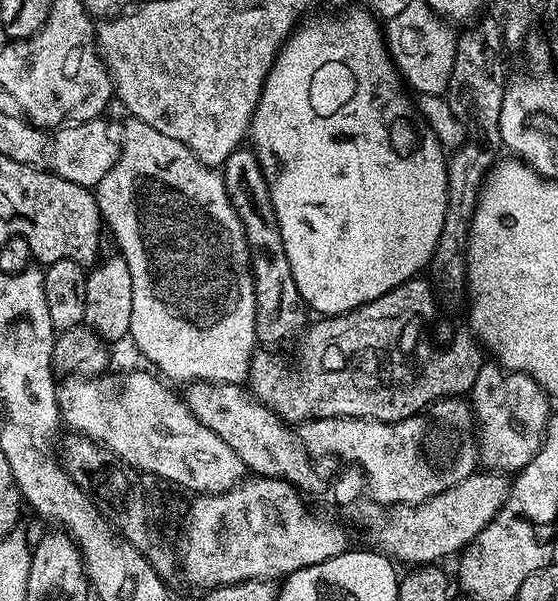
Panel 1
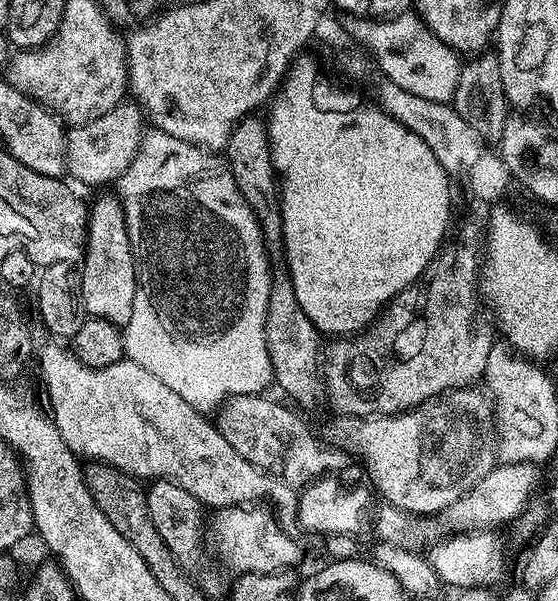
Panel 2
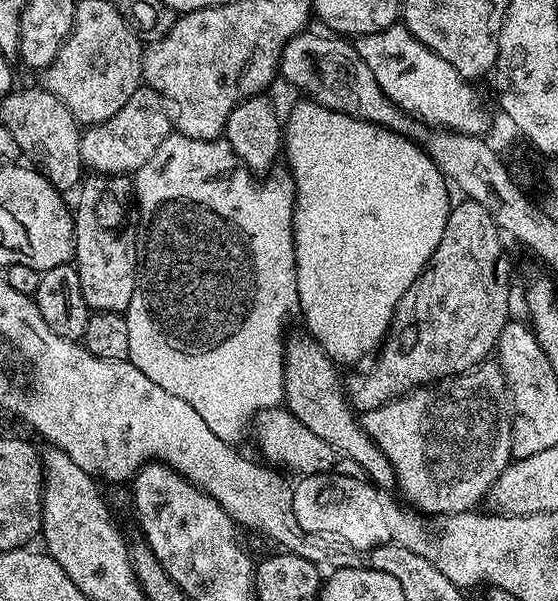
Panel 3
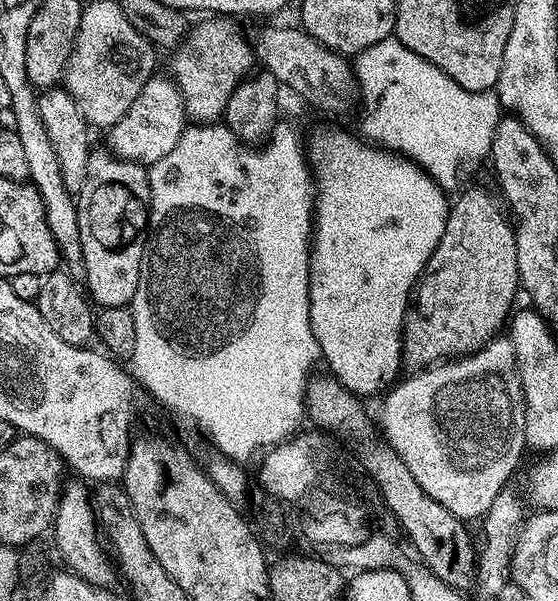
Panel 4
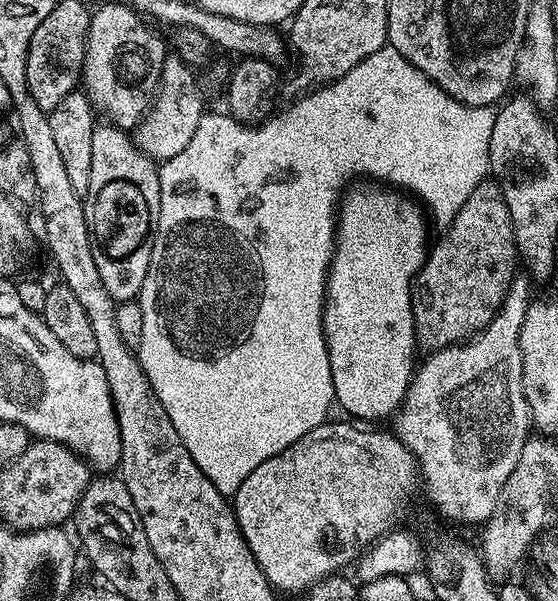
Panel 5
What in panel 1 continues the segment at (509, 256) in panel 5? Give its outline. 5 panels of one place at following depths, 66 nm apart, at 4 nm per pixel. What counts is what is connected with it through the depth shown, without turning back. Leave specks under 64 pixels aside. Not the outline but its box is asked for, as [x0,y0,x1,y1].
[246,278,486,426]

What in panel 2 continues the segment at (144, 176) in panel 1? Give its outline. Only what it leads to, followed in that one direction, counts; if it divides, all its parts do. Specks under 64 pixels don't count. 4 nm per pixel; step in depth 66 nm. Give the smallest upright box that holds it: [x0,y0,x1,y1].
[114,130,273,414]

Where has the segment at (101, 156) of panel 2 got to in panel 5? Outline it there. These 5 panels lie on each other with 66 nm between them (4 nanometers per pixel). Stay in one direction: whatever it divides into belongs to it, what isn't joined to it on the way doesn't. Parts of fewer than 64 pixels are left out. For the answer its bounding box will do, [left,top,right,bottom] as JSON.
[134,55,206,161]

